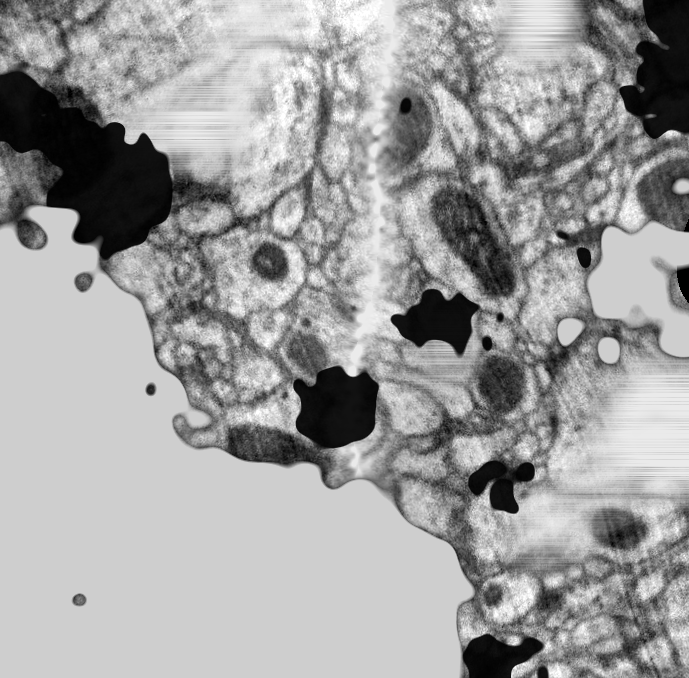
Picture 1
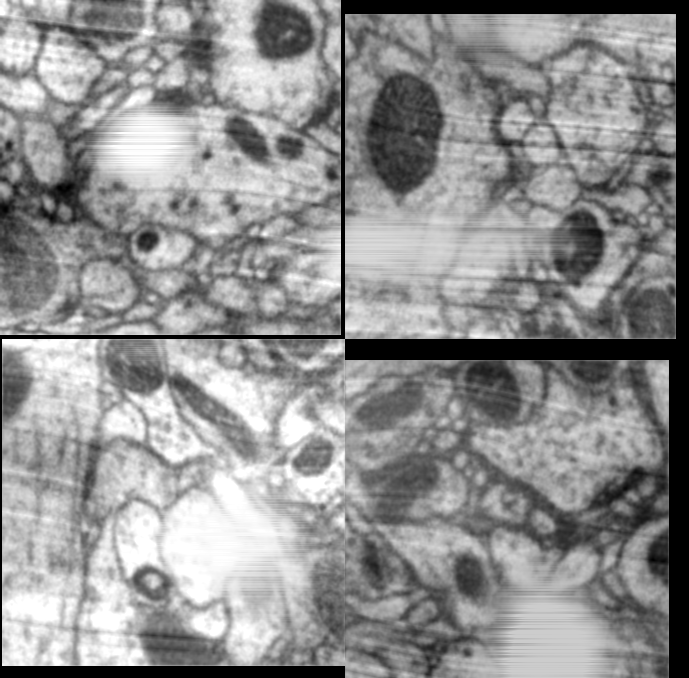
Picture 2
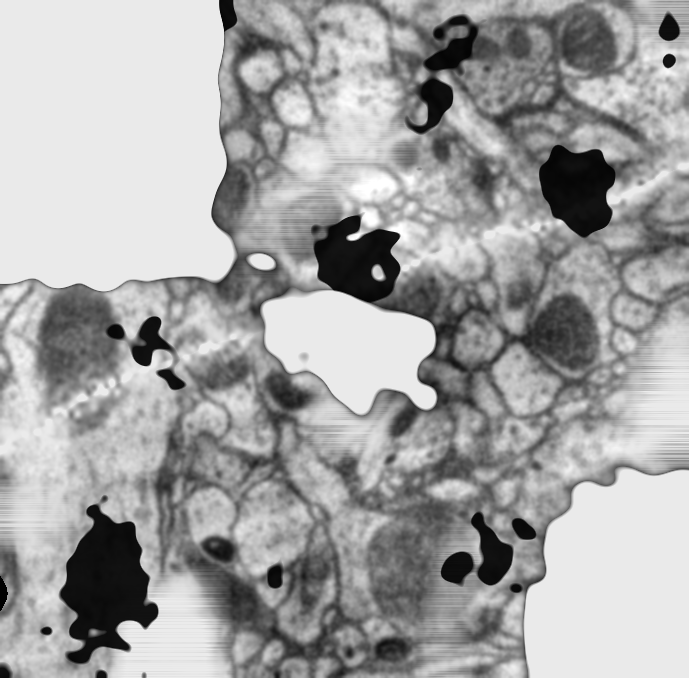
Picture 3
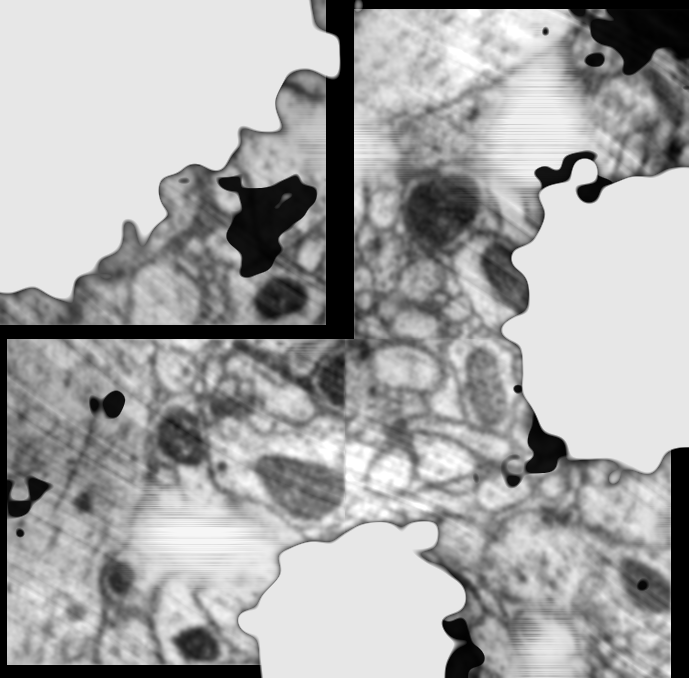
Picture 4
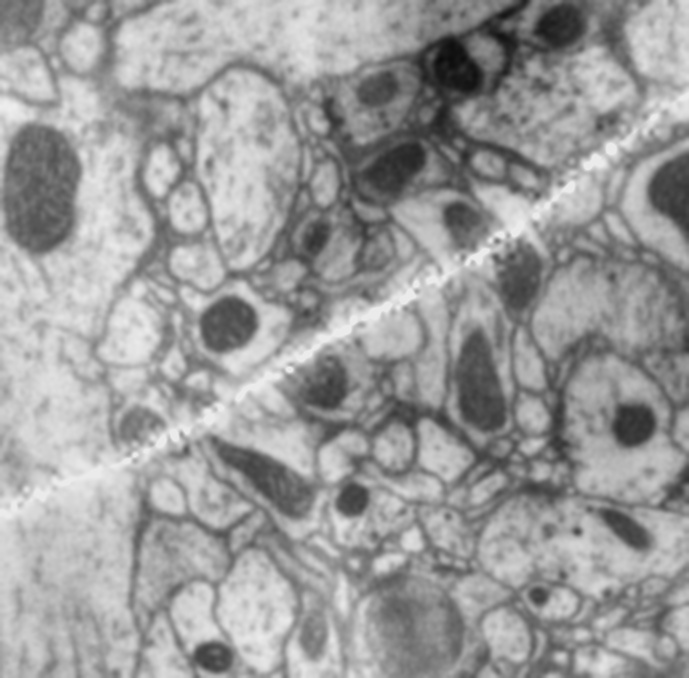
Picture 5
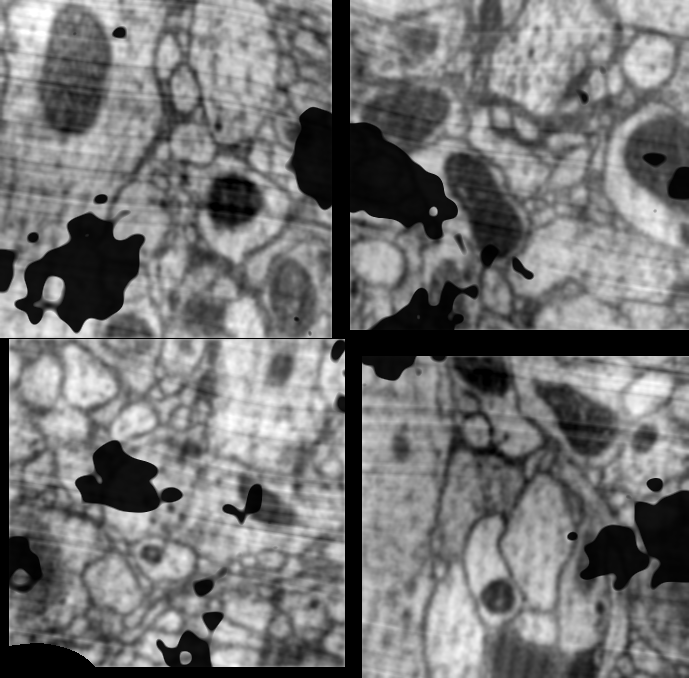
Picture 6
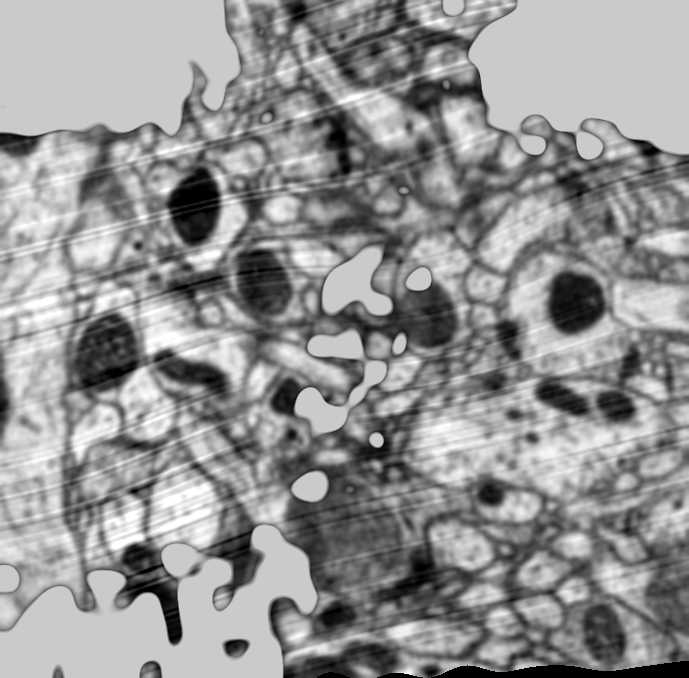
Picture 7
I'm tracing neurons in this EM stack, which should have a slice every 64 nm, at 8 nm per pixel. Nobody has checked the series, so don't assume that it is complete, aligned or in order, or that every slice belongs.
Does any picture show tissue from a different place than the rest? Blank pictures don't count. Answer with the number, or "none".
none

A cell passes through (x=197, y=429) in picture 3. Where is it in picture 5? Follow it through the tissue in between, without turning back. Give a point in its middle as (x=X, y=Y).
(x=168, y=496)

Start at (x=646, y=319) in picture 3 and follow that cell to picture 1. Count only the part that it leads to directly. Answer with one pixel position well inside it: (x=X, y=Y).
(x=497, y=332)

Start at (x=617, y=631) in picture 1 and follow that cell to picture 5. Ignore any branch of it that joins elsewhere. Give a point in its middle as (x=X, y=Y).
(x=627, y=640)

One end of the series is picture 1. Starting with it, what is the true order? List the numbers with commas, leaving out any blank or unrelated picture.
1, 4, 6, 5, 2, 7, 3

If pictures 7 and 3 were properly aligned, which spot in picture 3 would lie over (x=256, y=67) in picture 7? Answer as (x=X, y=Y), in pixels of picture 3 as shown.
(x=395, y=107)

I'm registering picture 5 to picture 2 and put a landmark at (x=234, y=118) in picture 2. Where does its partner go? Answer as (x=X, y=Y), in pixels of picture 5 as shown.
(x=597, y=503)

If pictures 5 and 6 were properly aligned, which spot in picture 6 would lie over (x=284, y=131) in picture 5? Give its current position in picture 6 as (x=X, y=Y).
(x=261, y=38)

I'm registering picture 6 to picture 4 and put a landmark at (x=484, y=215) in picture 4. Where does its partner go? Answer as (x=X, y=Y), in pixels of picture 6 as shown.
(x=454, y=126)

